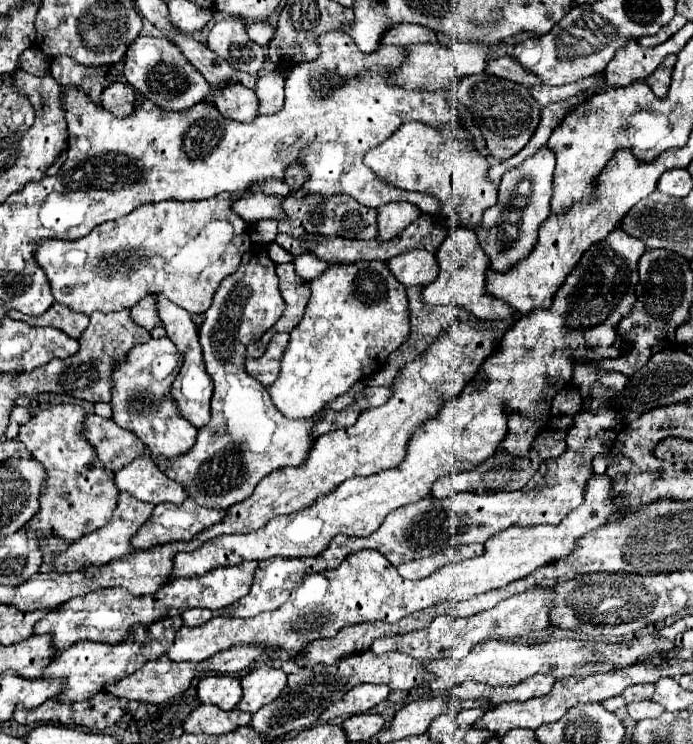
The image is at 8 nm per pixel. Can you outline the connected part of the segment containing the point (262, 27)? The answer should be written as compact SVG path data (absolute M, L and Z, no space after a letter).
M250 23L248 25L248 35L254 43L258 45L266 45L270 39L274 39L274 31L276 27L272 23Z

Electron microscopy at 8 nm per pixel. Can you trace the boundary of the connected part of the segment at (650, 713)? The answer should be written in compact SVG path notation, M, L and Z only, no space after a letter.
M640 701L640 703L630 703L628 705L628 713L634 721L646 719L646 717L656 717L664 711L664 707L656 701Z

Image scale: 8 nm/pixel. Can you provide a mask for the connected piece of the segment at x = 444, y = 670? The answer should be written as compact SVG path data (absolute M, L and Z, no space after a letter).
M646 635L640 639L634 639L630 643L602 643L602 641L582 641L582 639L560 639L560 641L548 641L548 643L538 643L538 645L516 645L516 643L500 643L500 641L490 641L490 643L480 643L466 655L464 659L438 659L430 661L430 671L434 679L428 683L432 691L452 691L460 683L474 679L480 683L486 683L490 687L500 687L500 685L516 685L528 677L534 677L538 673L548 673L556 679L566 679L566 677L582 677L582 675L594 675L594 673L606 673L614 669L622 669L632 665L640 657L648 657L652 653L666 655L668 651L674 649L674 643L666 639L658 639L656 635Z

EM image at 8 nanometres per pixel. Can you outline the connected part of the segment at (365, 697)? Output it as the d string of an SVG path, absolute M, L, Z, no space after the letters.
M356 685L350 689L342 701L334 703L322 713L322 721L332 721L332 719L344 719L354 713L366 713L378 703L382 703L390 693L390 687L386 685Z

